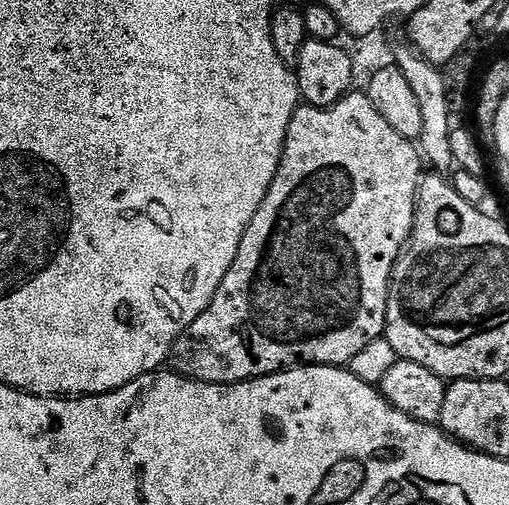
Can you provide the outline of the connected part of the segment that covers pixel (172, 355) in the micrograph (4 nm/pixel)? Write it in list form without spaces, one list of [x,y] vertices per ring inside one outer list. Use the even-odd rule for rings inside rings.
[[[358,90],[350,91],[348,96],[344,96],[342,100],[335,102],[330,108],[298,106],[295,110],[295,114],[287,126],[287,138],[285,139],[283,154],[281,155],[281,161],[277,167],[275,178],[271,182],[271,186],[267,190],[267,194],[263,198],[259,210],[255,210],[255,218],[251,218],[251,226],[247,226],[247,230],[243,234],[243,242],[239,242],[239,254],[235,254],[235,262],[231,262],[231,270],[227,270],[227,278],[223,278],[223,282],[219,282],[219,290],[215,290],[215,298],[211,298],[207,310],[203,314],[199,314],[199,318],[195,318],[195,322],[191,322],[191,326],[187,326],[187,330],[183,330],[183,334],[173,344],[173,349],[169,351],[168,363],[171,365],[172,371],[178,372],[180,376],[185,376],[189,380],[198,380],[199,382],[207,382],[208,384],[238,384],[244,380],[252,380],[255,376],[270,376],[276,372],[283,372],[286,368],[295,368],[307,364],[349,366],[352,365],[355,354],[360,354],[366,346],[371,346],[371,342],[375,342],[384,337],[389,283],[391,282],[391,274],[393,273],[395,262],[399,258],[399,254],[405,251],[405,244],[409,241],[409,235],[413,229],[415,206],[417,205],[417,191],[421,185],[421,178],[423,175],[423,169],[421,169],[423,157],[419,151],[418,145],[412,140],[408,140],[399,134],[395,134],[395,130],[391,130],[391,126],[383,118],[383,114],[379,114],[379,110],[375,110],[375,106],[369,100],[368,95],[366,95],[364,91],[357,91]]]

